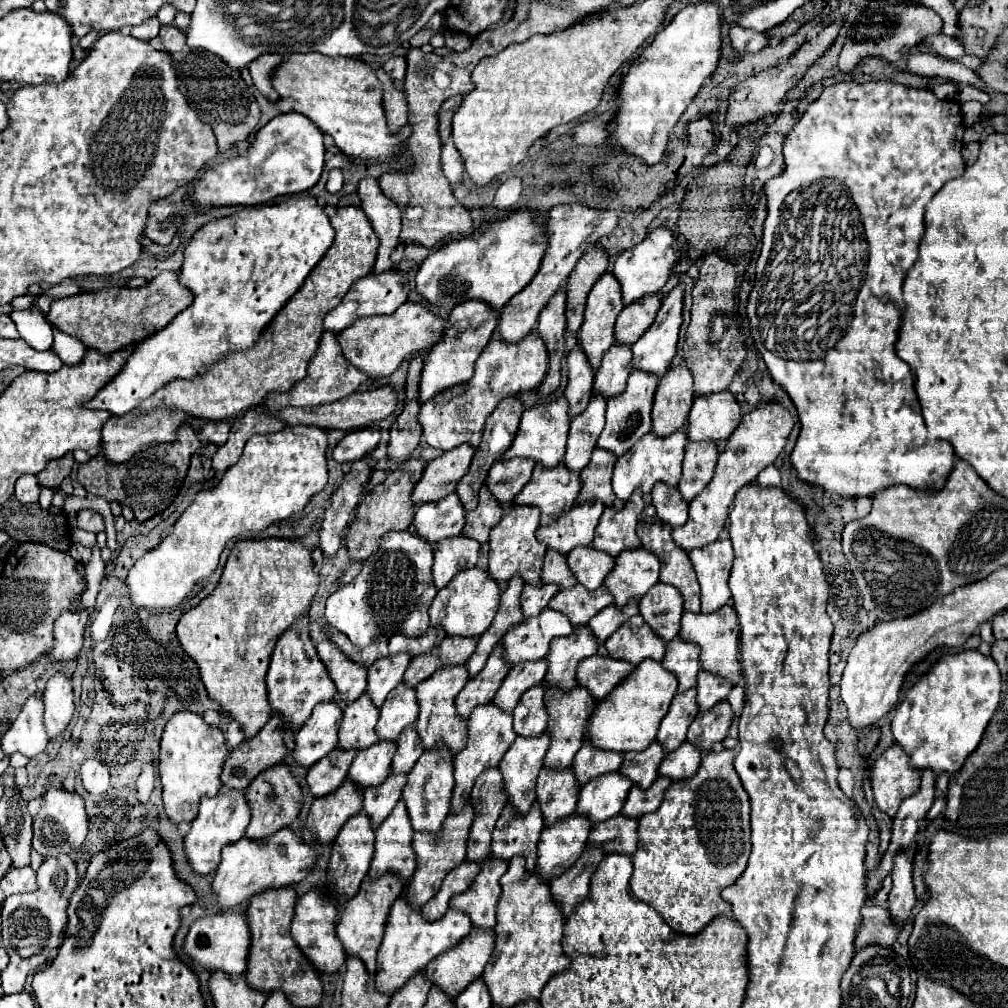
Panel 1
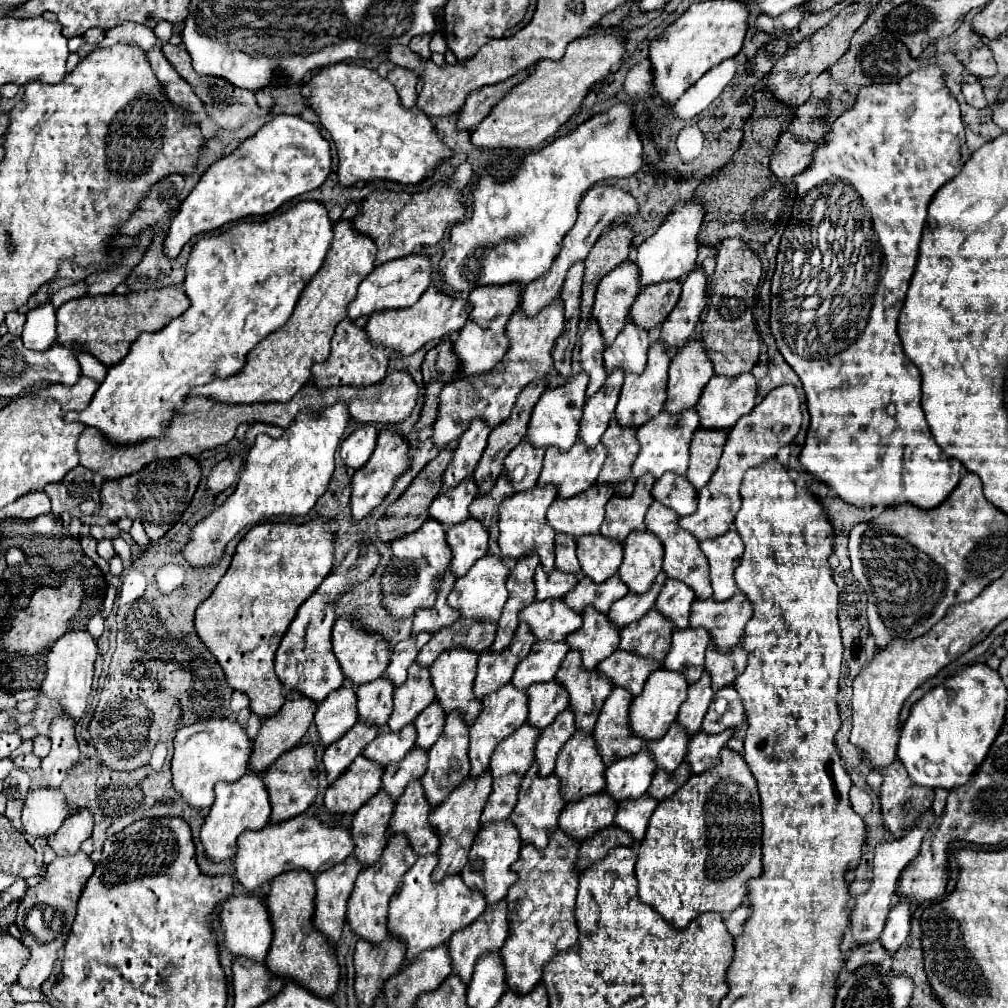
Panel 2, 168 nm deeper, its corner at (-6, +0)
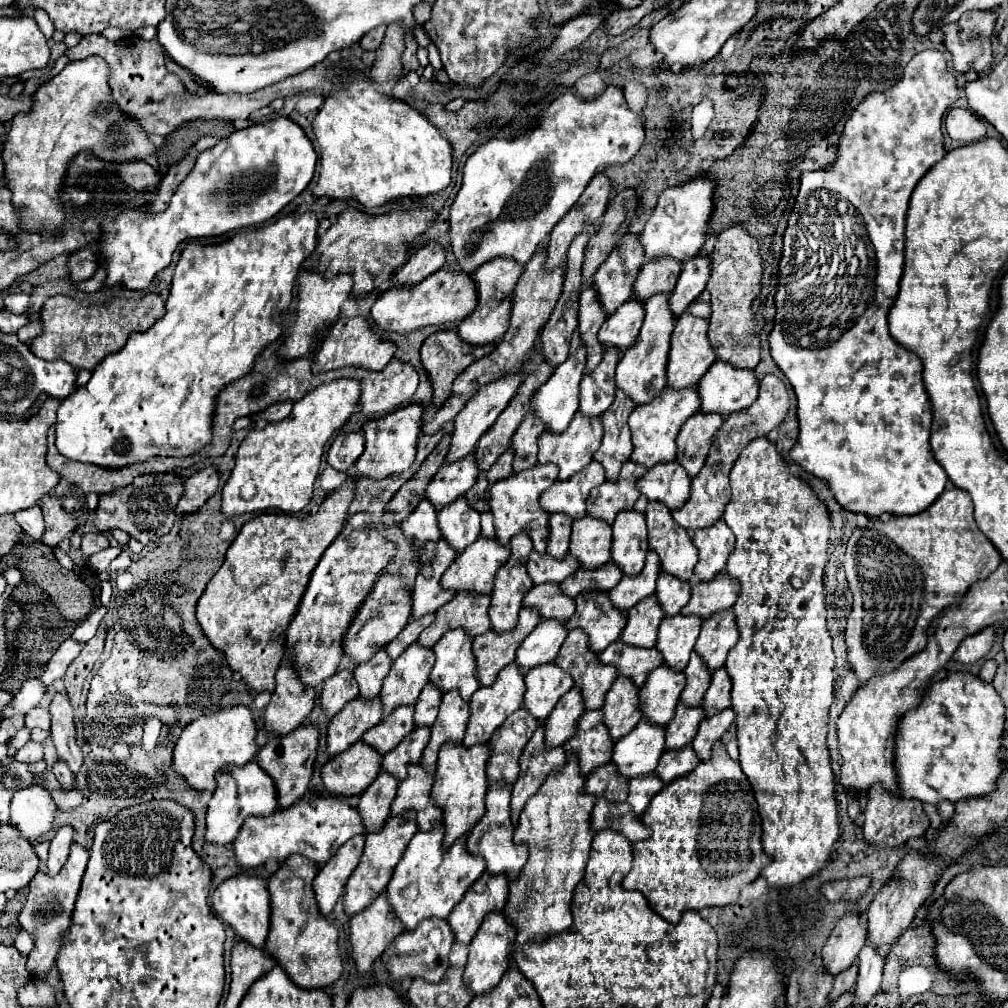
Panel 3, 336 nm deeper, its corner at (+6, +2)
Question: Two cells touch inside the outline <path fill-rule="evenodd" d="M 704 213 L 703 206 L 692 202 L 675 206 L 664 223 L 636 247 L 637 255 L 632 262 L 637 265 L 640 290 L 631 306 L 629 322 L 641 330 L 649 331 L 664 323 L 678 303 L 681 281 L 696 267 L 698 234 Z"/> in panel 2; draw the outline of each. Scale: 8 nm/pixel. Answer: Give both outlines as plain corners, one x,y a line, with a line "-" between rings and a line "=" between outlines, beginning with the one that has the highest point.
692,202
675,206
664,223
636,247
637,255
632,262
637,265
640,288
656,283
682,281
694,270
698,257
698,234
704,213
703,206
=
681,281
656,283
640,288
631,306
629,322
647,331
664,323
678,303
681,290

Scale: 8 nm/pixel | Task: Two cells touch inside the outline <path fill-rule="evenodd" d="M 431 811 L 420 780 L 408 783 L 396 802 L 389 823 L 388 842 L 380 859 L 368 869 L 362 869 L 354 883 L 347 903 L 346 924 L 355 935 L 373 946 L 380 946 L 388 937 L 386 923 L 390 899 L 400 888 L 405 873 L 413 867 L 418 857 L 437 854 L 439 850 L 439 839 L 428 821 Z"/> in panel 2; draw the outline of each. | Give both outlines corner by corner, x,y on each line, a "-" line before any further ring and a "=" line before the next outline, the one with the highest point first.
420,780
408,783
396,802
388,836
404,835
418,857
437,854
440,842
428,821
431,811
=
404,835
390,836
380,859
373,866
359,872
348,899
346,924
360,939
373,946
380,946
380,943
388,937
386,923
390,899
398,891
403,876
413,867
417,859
418,855
414,853

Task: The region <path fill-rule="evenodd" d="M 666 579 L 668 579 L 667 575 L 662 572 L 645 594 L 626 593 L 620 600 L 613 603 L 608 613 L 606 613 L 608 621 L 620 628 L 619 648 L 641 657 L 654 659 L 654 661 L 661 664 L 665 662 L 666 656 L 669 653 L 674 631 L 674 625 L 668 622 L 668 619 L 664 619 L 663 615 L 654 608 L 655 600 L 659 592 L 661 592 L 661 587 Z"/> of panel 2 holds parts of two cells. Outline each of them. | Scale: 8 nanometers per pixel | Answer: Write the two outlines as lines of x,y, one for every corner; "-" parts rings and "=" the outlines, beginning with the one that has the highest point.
664,572
653,582
653,586
645,594
626,593
609,608
607,619
612,625
622,628
641,619
651,608
654,608
661,587
668,579
=
651,608
641,619
620,628
619,648
663,664
671,647
673,631
674,625

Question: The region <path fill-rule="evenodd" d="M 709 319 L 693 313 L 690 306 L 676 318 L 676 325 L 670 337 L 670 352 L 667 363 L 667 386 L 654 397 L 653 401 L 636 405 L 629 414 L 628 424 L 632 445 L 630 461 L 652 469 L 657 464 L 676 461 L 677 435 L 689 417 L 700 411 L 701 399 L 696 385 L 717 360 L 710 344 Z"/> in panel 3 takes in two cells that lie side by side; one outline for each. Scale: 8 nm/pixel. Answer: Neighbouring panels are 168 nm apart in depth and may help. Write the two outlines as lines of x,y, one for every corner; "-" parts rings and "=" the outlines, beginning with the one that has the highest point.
690,306
676,318
676,325
670,337
670,352
667,363
667,386
673,389
696,387
703,374
717,360
710,344
708,329
709,319
693,313
=
666,386
654,397
653,401
636,405
629,414
628,424
631,431
632,445
630,461
652,469
657,464
676,461
677,435
689,417
700,411
701,399
696,387
673,389

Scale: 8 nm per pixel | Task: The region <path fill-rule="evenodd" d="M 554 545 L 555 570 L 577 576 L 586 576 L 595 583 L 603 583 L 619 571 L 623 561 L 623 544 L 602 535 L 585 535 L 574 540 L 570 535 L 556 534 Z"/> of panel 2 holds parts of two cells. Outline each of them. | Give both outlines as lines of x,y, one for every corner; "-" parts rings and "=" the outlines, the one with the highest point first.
556,534
554,545
555,570
582,576
576,555
576,540
570,535
=
585,535
576,539
576,555
582,576
603,583
619,571
623,561
623,544
602,535

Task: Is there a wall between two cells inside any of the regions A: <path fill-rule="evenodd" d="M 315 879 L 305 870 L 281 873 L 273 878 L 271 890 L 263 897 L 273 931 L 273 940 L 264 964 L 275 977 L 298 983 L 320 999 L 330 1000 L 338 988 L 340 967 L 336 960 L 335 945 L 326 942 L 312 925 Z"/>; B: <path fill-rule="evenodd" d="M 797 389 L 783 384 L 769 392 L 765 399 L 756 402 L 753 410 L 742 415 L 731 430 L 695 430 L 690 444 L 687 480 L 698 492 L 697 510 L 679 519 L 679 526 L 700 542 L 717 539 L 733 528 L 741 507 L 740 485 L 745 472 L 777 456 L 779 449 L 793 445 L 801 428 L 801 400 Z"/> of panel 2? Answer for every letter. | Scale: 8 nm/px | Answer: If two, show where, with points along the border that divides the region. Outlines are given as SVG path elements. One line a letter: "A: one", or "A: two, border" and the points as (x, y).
A: one
B: two, border (728, 430), (726, 442), (716, 468), (698, 492)

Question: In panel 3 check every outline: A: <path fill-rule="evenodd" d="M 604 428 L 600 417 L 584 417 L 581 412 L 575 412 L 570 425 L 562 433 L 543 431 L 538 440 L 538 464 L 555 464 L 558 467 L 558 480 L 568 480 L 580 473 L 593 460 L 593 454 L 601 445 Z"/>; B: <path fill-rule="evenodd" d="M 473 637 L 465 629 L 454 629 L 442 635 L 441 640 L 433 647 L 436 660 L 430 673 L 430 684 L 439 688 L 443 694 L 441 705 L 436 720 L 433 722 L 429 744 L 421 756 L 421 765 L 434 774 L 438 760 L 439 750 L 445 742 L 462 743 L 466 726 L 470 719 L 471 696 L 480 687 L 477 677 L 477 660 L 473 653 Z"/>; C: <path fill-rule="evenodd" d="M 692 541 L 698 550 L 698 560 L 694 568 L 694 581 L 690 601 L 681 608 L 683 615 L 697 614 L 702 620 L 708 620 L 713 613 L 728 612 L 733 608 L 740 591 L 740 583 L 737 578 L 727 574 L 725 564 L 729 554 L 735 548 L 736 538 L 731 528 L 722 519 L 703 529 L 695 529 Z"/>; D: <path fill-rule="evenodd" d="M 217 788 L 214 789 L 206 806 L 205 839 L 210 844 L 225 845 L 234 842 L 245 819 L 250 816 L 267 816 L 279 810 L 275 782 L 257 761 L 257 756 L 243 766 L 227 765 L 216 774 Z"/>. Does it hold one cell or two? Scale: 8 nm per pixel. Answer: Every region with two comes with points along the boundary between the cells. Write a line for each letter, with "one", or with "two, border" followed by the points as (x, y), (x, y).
A: one
B: two, border (444, 694), (451, 688), (455, 688), (469, 702)
C: two, border (724, 570), (722, 569), (709, 581), (694, 581)
D: one

